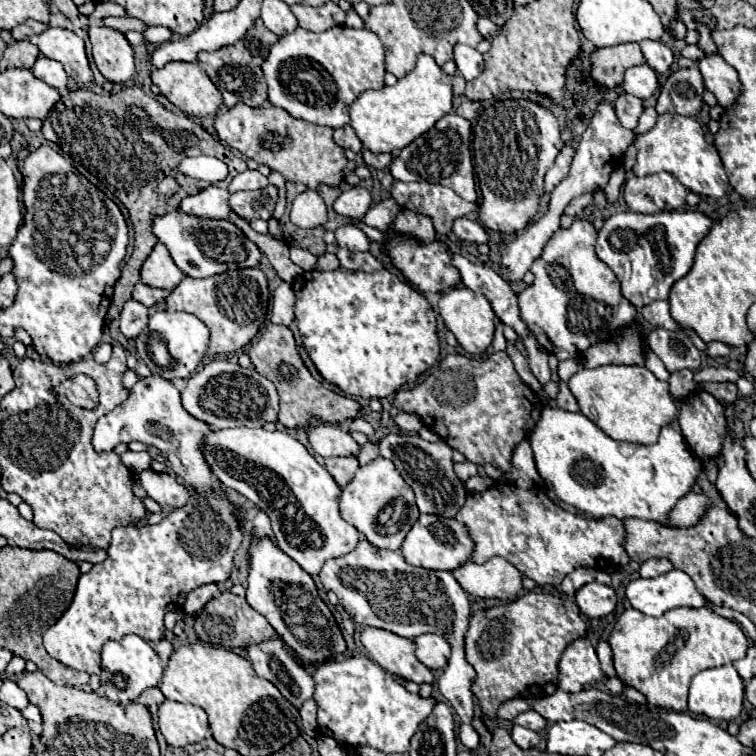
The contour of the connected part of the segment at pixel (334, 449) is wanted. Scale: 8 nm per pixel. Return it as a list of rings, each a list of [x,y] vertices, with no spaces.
[[[312,417],[308,423],[308,441],[312,449],[322,457],[356,457],[360,453],[360,445],[350,437],[350,433],[334,425],[326,425],[316,417]]]

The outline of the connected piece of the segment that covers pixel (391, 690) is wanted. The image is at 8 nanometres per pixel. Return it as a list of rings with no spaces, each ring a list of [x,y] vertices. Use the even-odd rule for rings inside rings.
[[[366,655],[346,661],[324,663],[314,673],[314,699],[318,703],[318,729],[340,745],[362,747],[370,745],[382,753],[404,753],[410,747],[410,737],[418,725],[432,713],[434,699],[422,699],[406,691],[394,675],[386,673]]]

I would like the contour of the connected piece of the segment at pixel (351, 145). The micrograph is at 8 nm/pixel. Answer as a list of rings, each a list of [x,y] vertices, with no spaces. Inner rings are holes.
[[[344,125],[344,127],[334,129],[334,141],[342,149],[352,149],[354,153],[360,153],[362,151],[362,143],[360,143],[356,131],[350,125]]]

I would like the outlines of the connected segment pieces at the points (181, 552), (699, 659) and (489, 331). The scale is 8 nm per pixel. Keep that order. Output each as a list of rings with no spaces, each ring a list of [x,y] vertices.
[[[158,375],[140,379],[132,387],[130,397],[122,405],[118,405],[118,409],[98,419],[98,425],[94,427],[92,437],[92,445],[96,451],[112,451],[118,443],[130,443],[130,441],[142,441],[146,445],[158,447],[162,455],[170,461],[170,467],[174,469],[174,473],[182,477],[182,481],[190,485],[196,491],[196,495],[184,507],[168,513],[158,525],[148,525],[148,523],[128,525],[128,527],[116,527],[112,531],[108,559],[94,565],[88,573],[80,575],[72,605],[58,619],[58,623],[54,623],[44,633],[44,649],[48,651],[50,657],[58,659],[60,663],[76,671],[98,675],[100,673],[100,649],[108,639],[122,639],[124,635],[136,633],[144,641],[158,641],[164,635],[164,615],[168,611],[182,609],[184,599],[190,591],[206,583],[222,583],[230,577],[232,557],[242,543],[244,529],[234,517],[236,505],[230,503],[222,491],[218,491],[220,481],[210,473],[210,467],[204,461],[200,443],[208,429],[210,427],[206,423],[188,415],[188,411],[180,403],[178,389],[168,379],[158,377]]]
[[[678,607],[666,611],[662,617],[648,617],[636,609],[626,609],[620,619],[614,625],[614,631],[608,639],[612,647],[612,659],[614,659],[614,669],[616,675],[622,683],[628,687],[638,689],[642,695],[646,695],[648,703],[654,707],[664,707],[672,711],[688,711],[686,699],[688,699],[688,685],[692,677],[704,669],[710,667],[720,667],[728,665],[736,659],[742,659],[748,651],[748,639],[738,627],[738,623],[724,619],[716,615],[714,611],[700,607],[700,609],[690,609],[690,607]]]
[[[456,287],[440,297],[438,309],[440,309],[440,317],[444,319],[444,327],[454,333],[454,337],[458,339],[460,347],[466,353],[480,355],[488,349],[488,345],[492,343],[492,337],[494,337],[494,329],[496,329],[494,327],[496,315],[484,295],[480,295],[468,287]]]

